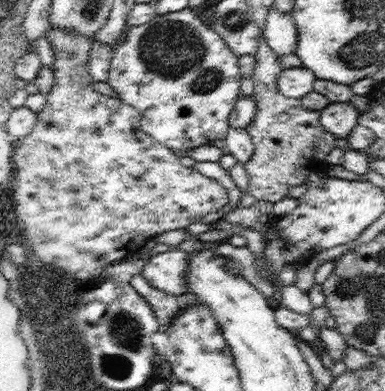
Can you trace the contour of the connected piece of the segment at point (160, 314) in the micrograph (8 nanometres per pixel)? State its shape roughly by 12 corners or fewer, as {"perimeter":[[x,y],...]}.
{"perimeter":[[135,273],[129,285],[151,305],[159,333],[181,311],[173,293]]}

